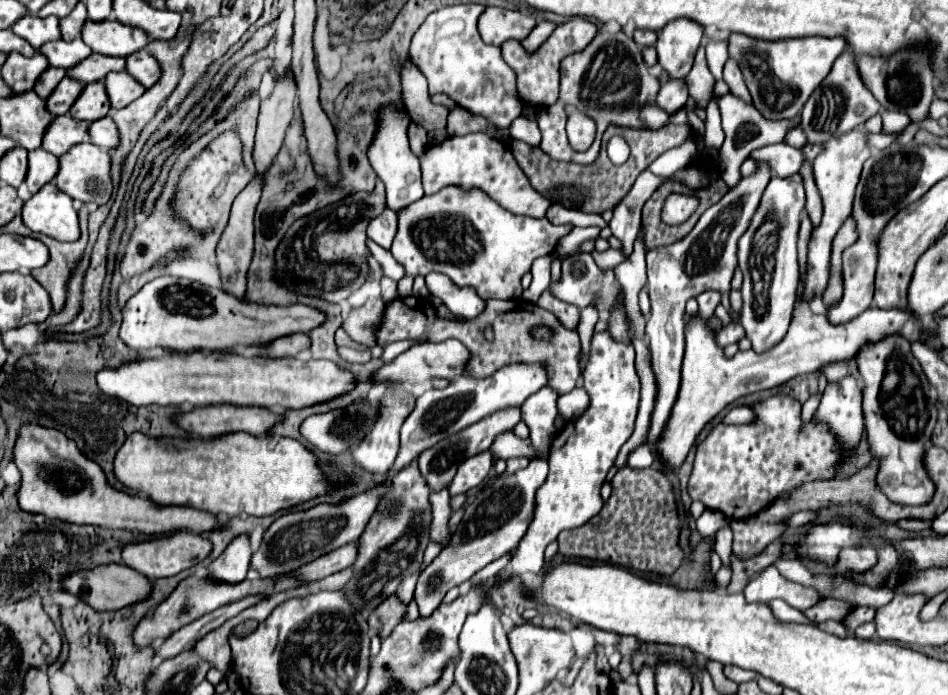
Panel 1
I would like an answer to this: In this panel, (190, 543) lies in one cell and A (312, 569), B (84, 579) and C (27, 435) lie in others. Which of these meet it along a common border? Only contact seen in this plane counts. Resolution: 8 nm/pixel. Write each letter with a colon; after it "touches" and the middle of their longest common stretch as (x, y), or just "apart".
A: apart
B: touches (137, 571)
C: touches (179, 530)

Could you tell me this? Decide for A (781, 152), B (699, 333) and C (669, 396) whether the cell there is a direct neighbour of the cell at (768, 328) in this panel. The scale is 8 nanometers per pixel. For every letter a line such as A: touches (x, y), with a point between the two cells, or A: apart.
A: touches (784, 176)
B: touches (783, 336)
C: touches (749, 220)

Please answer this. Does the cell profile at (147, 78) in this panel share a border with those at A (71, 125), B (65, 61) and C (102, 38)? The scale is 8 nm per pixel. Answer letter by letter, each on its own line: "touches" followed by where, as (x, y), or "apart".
A: apart
B: apart
C: touches (135, 51)

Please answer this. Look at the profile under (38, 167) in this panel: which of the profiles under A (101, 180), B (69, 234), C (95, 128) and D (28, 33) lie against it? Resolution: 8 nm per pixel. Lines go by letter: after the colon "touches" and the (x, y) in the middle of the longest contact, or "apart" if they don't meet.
A: touches (56, 171)
B: touches (41, 186)
C: apart
D: apart

